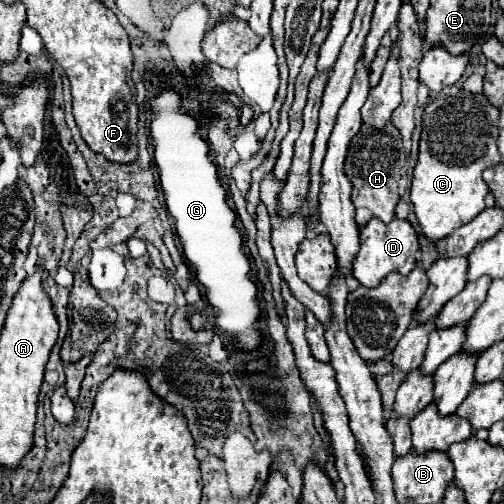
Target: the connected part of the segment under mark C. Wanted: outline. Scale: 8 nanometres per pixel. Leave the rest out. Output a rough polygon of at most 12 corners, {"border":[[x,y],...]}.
{"border":[[484,93],[422,113],[410,201],[422,235],[448,237],[486,207],[500,163]]}

